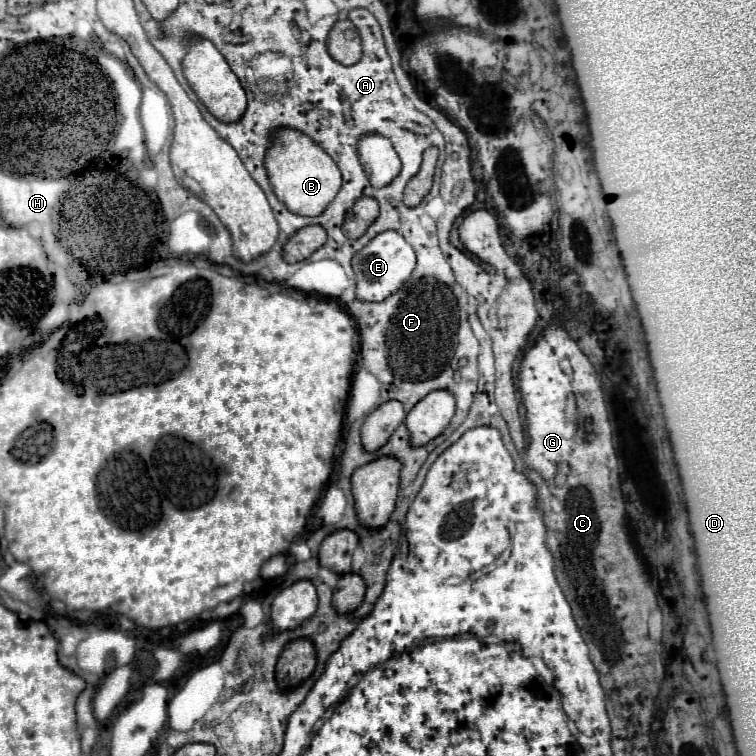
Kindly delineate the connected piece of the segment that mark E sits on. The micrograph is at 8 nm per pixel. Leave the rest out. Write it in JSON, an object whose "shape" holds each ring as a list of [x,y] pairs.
{"shape":[[[394,229],[378,233],[364,249],[360,249],[352,259],[352,269],[356,273],[356,297],[362,301],[380,301],[396,293],[408,279],[416,265],[416,255],[412,245]]]}

